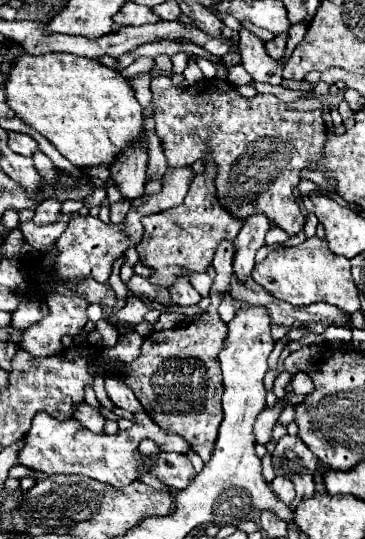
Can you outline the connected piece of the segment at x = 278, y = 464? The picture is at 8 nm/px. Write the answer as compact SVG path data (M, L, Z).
M282 436L276 444L276 450L272 454L272 466L274 472L280 476L286 476L288 480L294 482L296 486L296 498L292 508L312 496L314 492L314 472L318 466L316 456L306 448L306 444L300 438L292 436Z

